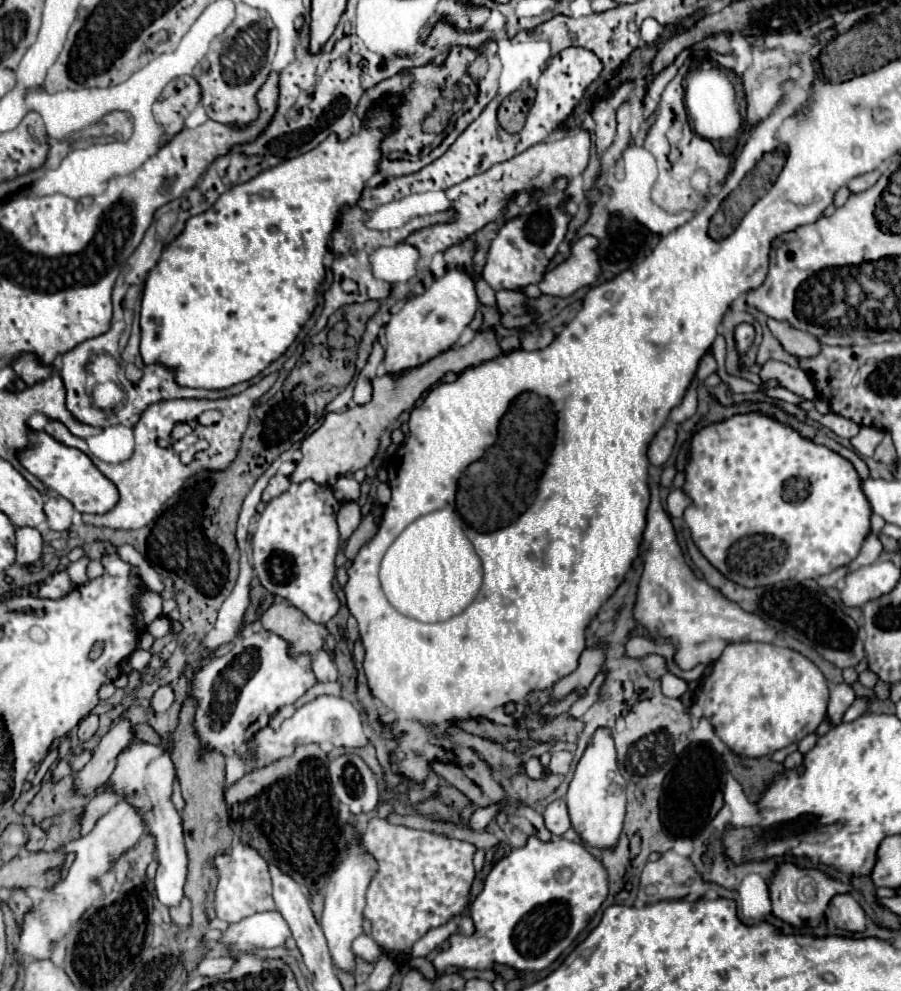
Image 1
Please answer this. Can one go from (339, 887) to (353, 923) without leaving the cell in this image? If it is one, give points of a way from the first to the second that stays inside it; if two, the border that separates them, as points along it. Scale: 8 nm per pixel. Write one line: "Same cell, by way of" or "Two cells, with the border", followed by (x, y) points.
Same cell, by way of (346, 905)

